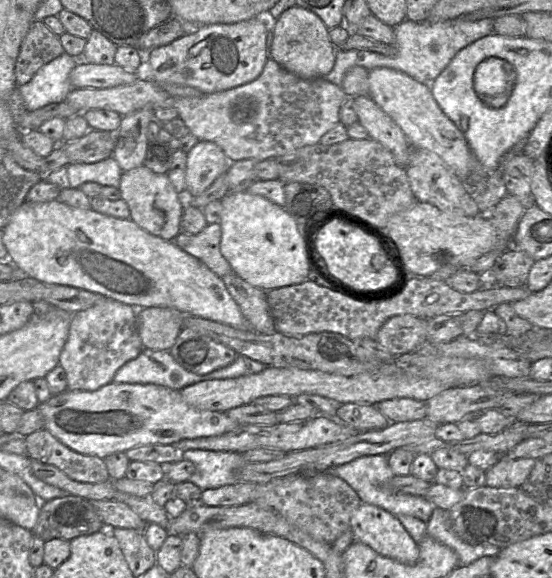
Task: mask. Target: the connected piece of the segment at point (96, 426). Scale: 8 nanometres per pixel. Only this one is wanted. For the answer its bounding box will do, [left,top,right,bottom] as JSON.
[37,382,242,459]

